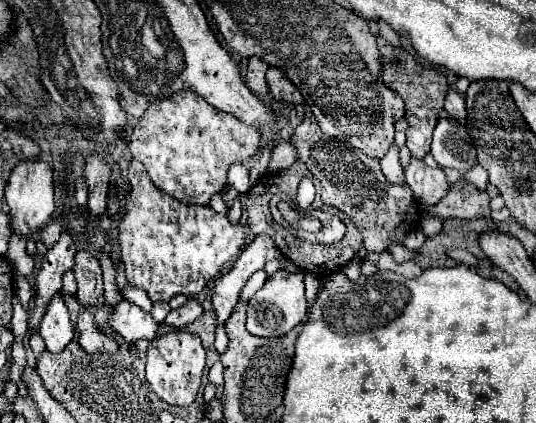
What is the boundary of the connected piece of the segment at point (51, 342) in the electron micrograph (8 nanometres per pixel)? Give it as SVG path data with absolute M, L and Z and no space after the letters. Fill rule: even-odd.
M55 293L55 297L51 297L51 303L47 303L45 315L39 323L39 333L51 353L65 349L73 339L73 323L69 321L69 311L61 293Z

